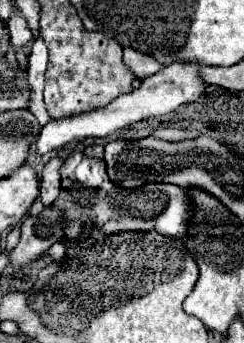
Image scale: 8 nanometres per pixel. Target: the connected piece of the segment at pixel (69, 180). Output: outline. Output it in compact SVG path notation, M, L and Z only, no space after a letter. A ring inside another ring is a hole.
M80 151L72 153L64 161L60 175L62 175L62 191L52 205L58 211L62 211L66 219L62 227L66 239L78 239L86 227L100 229L104 235L122 231L158 231L160 235L176 239L186 235L188 205L184 201L186 193L178 185L146 183L136 191L124 191L122 187L116 187L116 183L108 179L104 161L86 157ZM94 203L100 203L100 207L92 209Z

